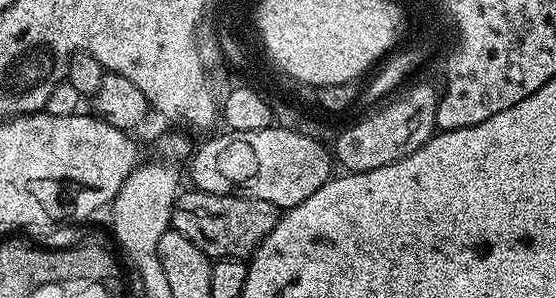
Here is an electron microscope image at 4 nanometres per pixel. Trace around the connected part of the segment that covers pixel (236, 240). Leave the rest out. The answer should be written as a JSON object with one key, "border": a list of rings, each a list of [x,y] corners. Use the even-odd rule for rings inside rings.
{"border":[[[196,188],[178,193],[173,206],[172,229],[177,230],[210,260],[219,258],[248,259],[275,228],[279,207],[267,200],[242,194],[212,194]]]}

